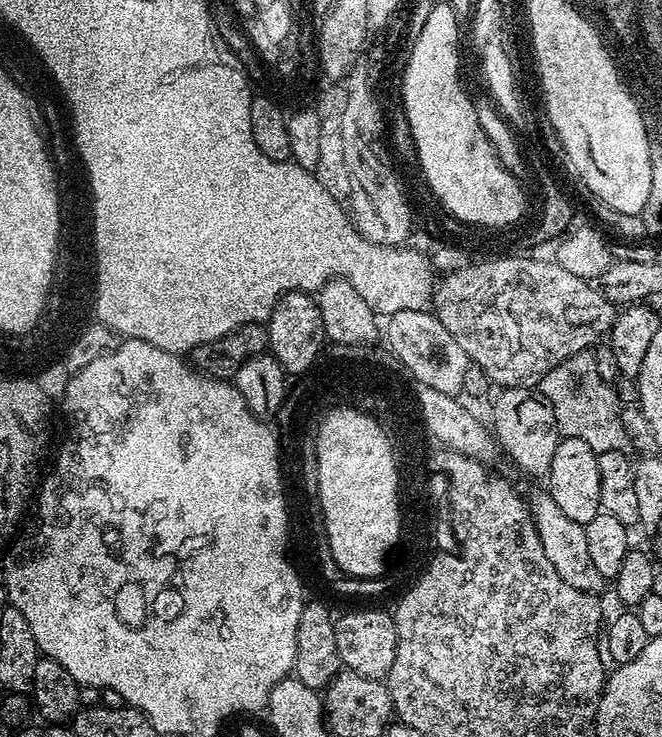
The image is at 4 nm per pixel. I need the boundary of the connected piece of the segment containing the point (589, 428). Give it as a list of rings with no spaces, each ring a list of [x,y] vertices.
[[[591,351],[574,354],[566,362],[554,366],[554,370],[545,374],[538,388],[550,406],[554,406],[554,418],[561,437],[582,438],[582,442],[587,442],[590,450],[598,454],[606,450],[629,451],[629,441],[620,417],[622,402],[616,397],[615,387],[599,376]]]

